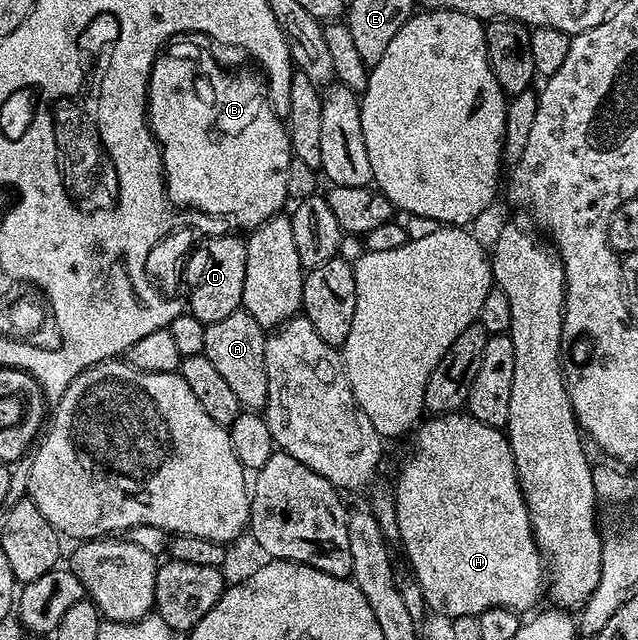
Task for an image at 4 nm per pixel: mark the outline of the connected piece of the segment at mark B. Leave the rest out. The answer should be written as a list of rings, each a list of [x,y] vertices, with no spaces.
[[[173,40],[153,61],[149,77],[147,117],[149,128],[161,148],[165,167],[165,192],[174,207],[190,206],[201,214],[230,218],[245,232],[278,217],[290,201],[287,192],[291,159],[285,123],[271,108],[262,79],[253,74],[228,74],[207,51],[193,40]]]

